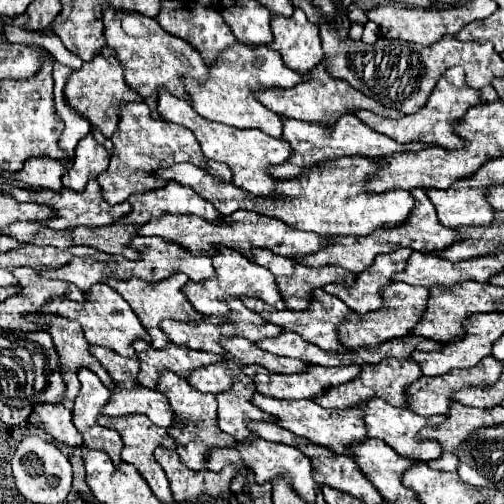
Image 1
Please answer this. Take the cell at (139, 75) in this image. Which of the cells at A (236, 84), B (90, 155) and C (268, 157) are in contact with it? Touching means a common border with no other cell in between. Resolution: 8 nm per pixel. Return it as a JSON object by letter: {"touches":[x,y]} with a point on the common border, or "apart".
{"A":{"touches":[194,78]},"B":"apart","C":{"touches":[170,94]}}

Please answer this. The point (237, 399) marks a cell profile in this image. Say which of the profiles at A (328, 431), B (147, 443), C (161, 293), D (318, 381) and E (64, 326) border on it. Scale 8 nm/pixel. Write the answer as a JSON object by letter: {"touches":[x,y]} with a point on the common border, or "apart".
{"A":{"touches":[261,408]},"B":"apart","C":"apart","D":{"touches":[250,380]},"E":"apart"}

